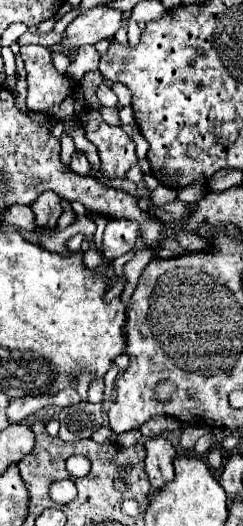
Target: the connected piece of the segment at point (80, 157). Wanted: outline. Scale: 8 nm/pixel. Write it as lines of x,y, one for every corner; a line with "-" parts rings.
75,150
73,158
71,158
71,170
73,170
73,172
79,172
79,174
89,174
91,166
89,166
89,162
87,162
87,158
85,158
83,152

